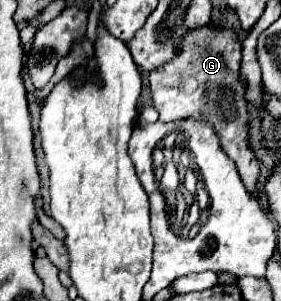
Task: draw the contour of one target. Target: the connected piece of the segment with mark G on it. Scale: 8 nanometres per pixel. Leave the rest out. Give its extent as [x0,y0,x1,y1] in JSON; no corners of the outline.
[149,25,259,197]

